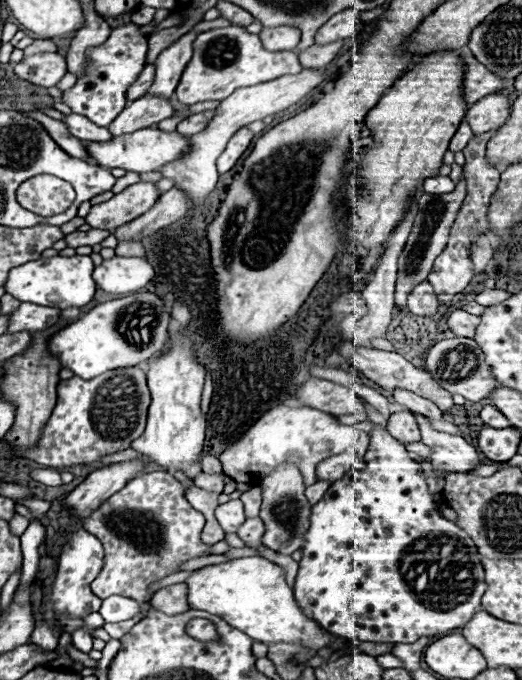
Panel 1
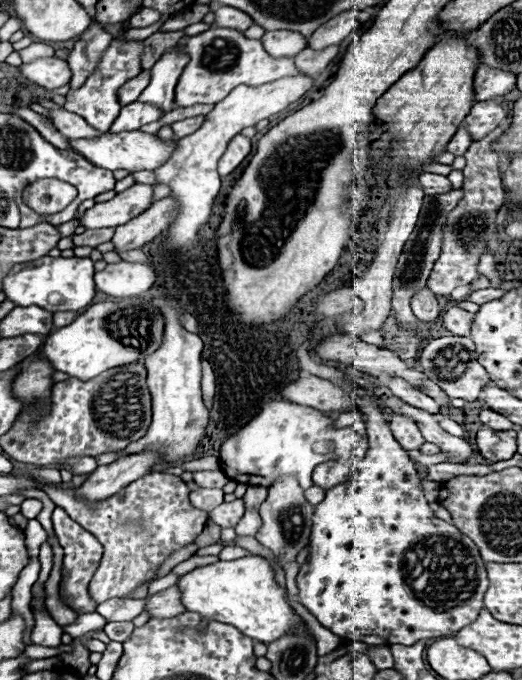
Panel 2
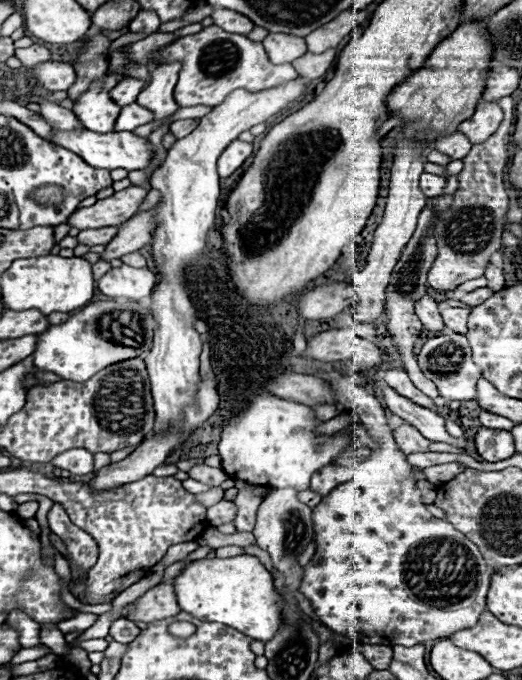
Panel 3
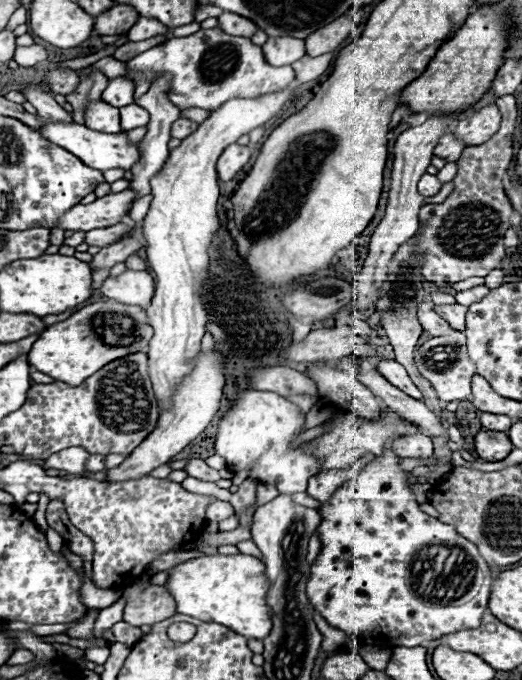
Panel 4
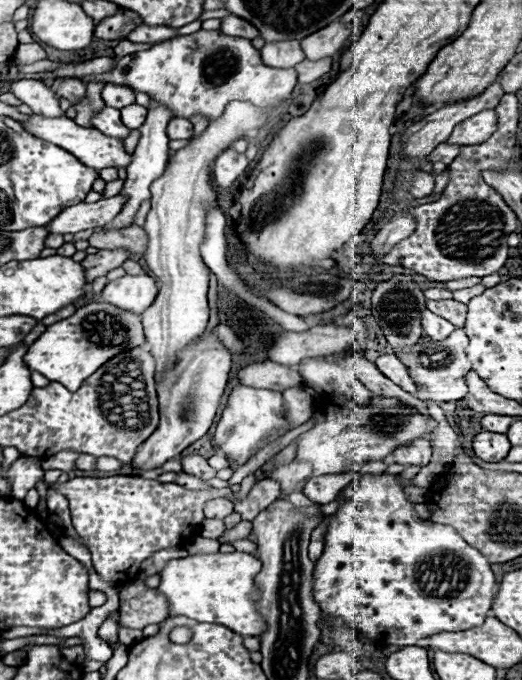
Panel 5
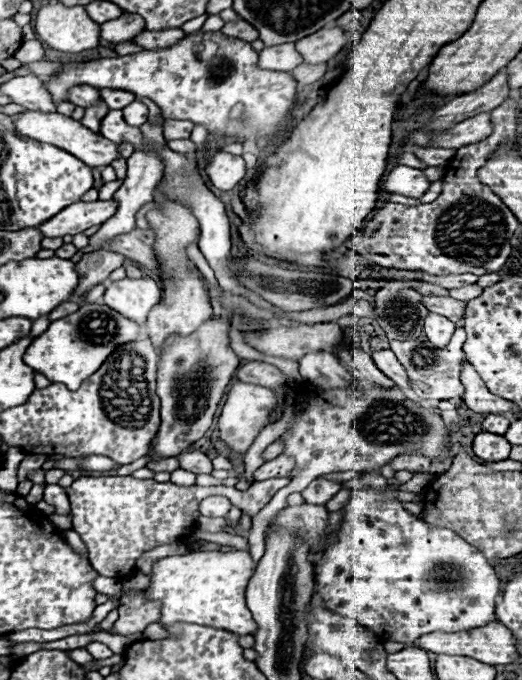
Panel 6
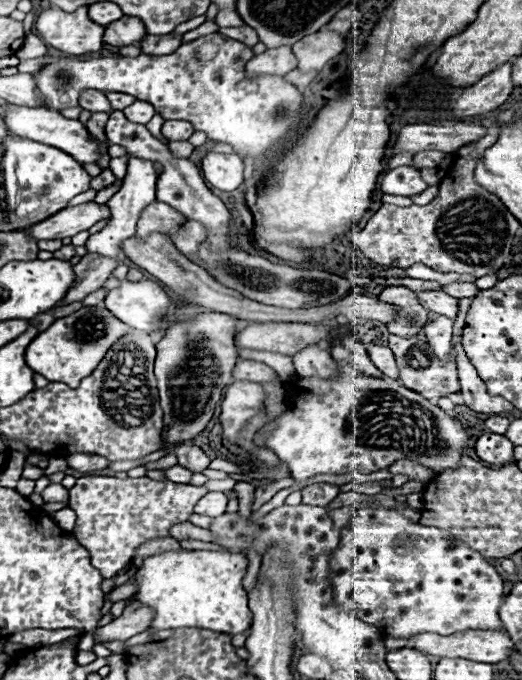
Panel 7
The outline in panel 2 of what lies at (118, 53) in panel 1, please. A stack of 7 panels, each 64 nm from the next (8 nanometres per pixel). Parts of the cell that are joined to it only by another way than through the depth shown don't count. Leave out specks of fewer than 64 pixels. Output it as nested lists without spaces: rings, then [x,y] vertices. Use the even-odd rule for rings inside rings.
[[[124,32],[112,40],[112,46],[104,52],[98,70],[86,80],[86,84],[74,92],[68,92],[68,96],[66,96],[68,102],[64,108],[82,116],[92,128],[96,128],[100,132],[108,132],[112,122],[120,114],[122,104],[118,102],[118,88],[142,72],[142,66],[140,66],[142,42],[126,42],[126,40],[122,40],[122,36],[124,36]]]

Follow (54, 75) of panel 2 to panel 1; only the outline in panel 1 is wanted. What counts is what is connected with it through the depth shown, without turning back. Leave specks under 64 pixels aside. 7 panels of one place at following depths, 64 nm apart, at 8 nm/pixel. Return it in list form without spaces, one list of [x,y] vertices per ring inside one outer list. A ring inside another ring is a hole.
[[[44,52],[44,54],[26,56],[22,62],[14,66],[14,72],[22,80],[28,80],[36,86],[50,88],[50,86],[56,86],[68,70],[66,70],[66,60],[60,54]]]

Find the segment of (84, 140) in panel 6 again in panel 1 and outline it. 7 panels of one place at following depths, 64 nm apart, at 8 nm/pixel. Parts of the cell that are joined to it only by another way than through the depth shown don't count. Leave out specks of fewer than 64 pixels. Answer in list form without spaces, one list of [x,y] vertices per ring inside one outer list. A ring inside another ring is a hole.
[[[144,128],[136,134],[124,134],[120,138],[112,138],[112,142],[88,142],[86,150],[90,154],[90,158],[102,166],[102,168],[124,168],[128,172],[154,172],[160,170],[164,164],[174,162],[176,158],[180,158],[184,154],[184,150],[188,150],[188,138],[180,136],[178,132],[162,132],[162,130],[150,130]]]

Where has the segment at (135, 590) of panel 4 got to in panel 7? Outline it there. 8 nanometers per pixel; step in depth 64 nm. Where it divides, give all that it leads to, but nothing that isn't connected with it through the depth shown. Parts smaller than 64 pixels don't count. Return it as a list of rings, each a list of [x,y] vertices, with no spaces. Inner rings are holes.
[[[128,598],[122,616],[114,618],[110,624],[98,628],[94,632],[94,642],[104,644],[104,642],[112,642],[112,640],[128,640],[128,638],[148,630],[152,618],[154,618],[154,612],[148,606],[130,602],[130,598]]]

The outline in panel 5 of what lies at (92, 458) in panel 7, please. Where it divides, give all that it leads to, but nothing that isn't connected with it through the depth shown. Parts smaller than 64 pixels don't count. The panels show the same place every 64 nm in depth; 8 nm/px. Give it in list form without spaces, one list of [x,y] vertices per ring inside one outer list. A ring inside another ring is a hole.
[[[110,456],[96,458],[96,470],[108,472],[108,470],[118,470],[118,468],[120,468],[120,462],[116,458],[110,458]]]

